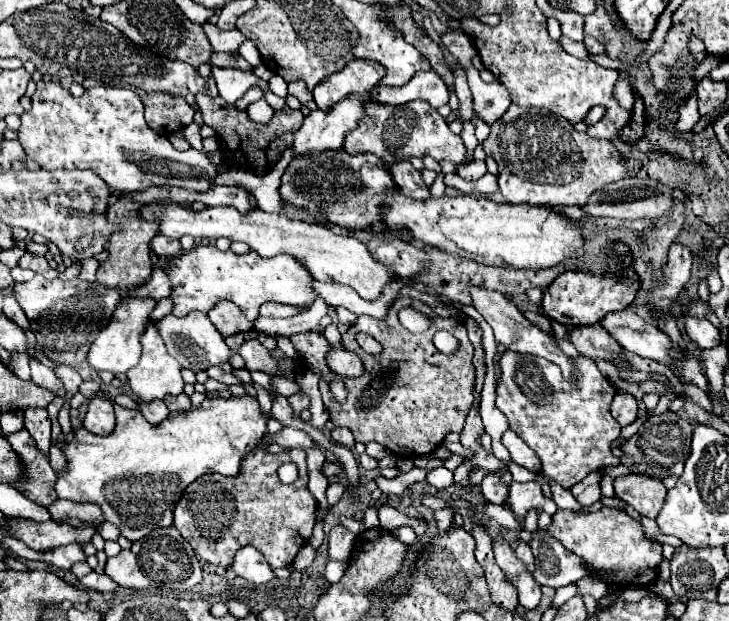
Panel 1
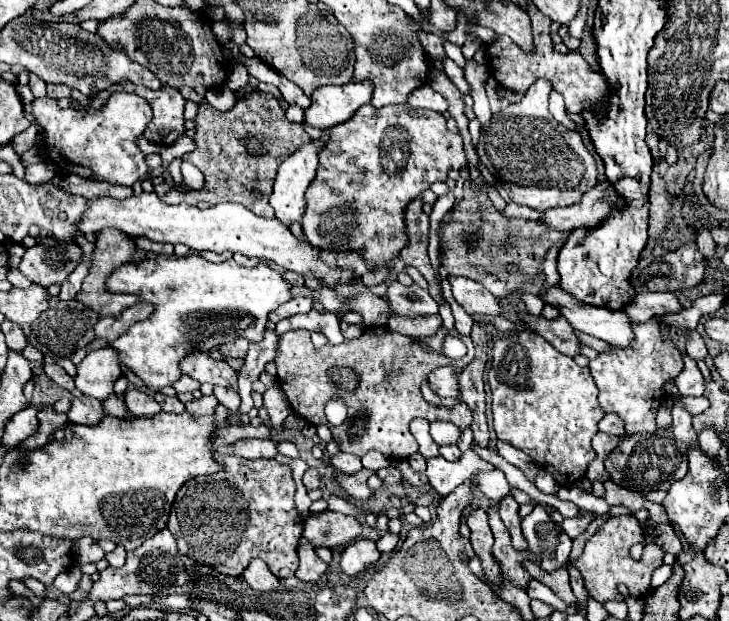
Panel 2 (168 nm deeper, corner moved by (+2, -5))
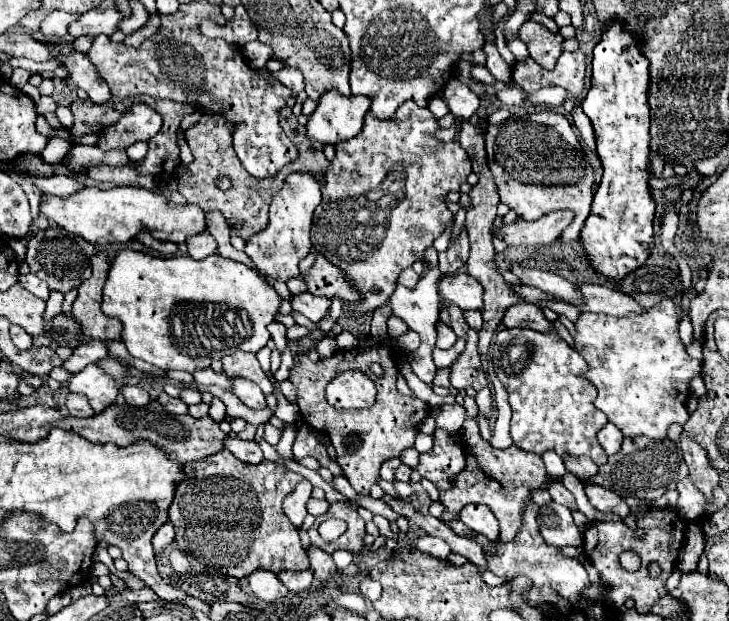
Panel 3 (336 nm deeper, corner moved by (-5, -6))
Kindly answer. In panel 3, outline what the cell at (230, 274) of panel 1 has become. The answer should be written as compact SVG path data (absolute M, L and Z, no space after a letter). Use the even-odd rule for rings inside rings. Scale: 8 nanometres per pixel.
M121 250L111 262L101 310L123 322L121 340L133 358L141 358L161 370L185 370L193 374L209 368L213 360L221 360L237 350L259 352L271 338L267 326L275 320L281 304L283 298L279 292L253 268L219 254L211 254L205 260L193 260L191 256L159 258L143 252Z

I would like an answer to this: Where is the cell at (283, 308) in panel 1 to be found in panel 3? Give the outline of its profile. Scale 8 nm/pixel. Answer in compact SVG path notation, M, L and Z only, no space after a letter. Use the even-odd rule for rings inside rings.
M303 292L303 294L293 296L291 306L293 306L293 310L295 310L295 312L299 312L299 314L307 316L311 322L315 322L315 324L317 324L317 322L325 316L325 312L329 310L331 302L329 302L327 298L321 298L321 296L315 296L315 294Z

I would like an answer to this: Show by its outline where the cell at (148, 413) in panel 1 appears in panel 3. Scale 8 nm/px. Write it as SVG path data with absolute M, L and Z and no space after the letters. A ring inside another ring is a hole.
M127 386L127 388L121 388L119 392L125 396L127 404L131 404L131 406L141 408L141 406L147 406L151 402L151 396L143 386Z

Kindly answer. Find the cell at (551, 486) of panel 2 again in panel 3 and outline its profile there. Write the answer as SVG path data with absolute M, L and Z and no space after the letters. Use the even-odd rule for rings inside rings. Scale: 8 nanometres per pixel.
M545 452L541 458L543 458L543 462L545 462L545 470L547 470L549 478L553 478L553 480L561 480L563 474L567 472L563 460L561 460L555 452Z

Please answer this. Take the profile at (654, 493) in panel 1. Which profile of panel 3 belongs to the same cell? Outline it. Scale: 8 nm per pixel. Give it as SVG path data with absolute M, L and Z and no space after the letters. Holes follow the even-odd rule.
M585 482L585 494L599 512L613 512L621 518L629 516L631 512L631 508L623 502L619 494L613 494L613 490L605 490L603 486L597 486L595 482Z

